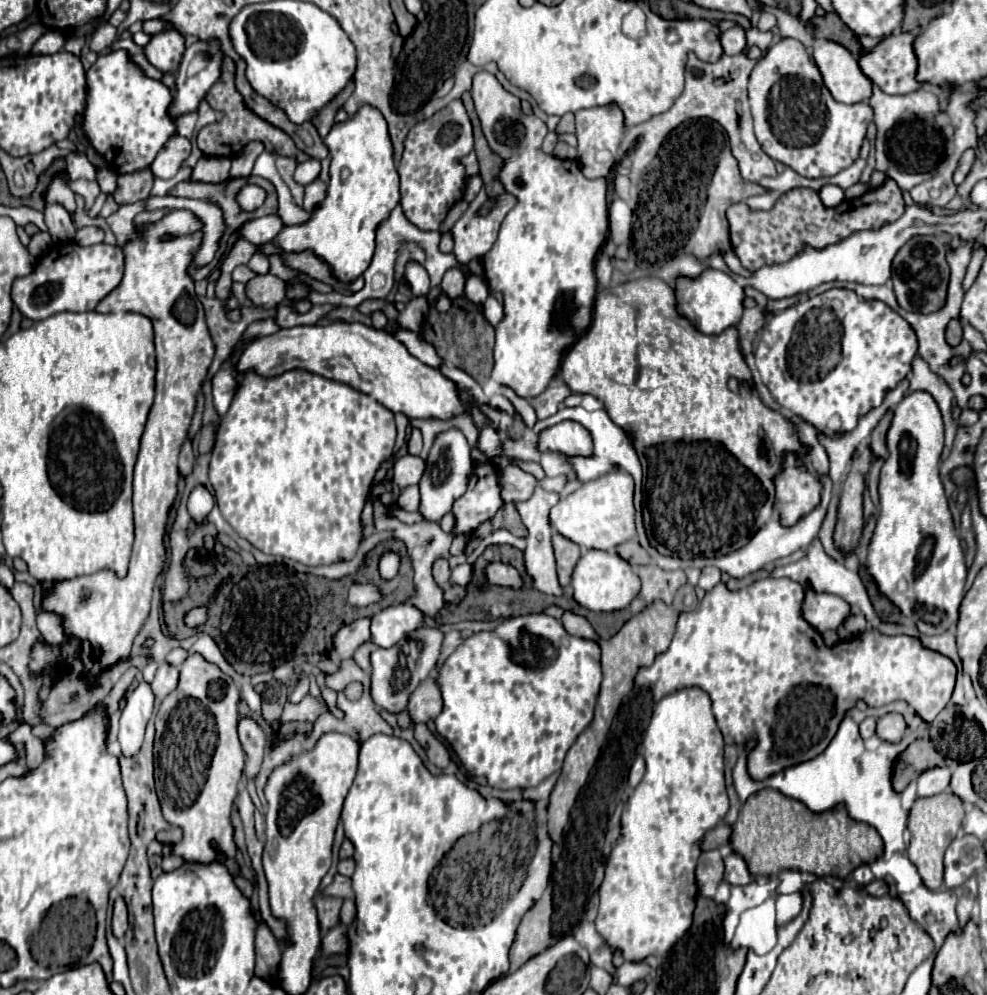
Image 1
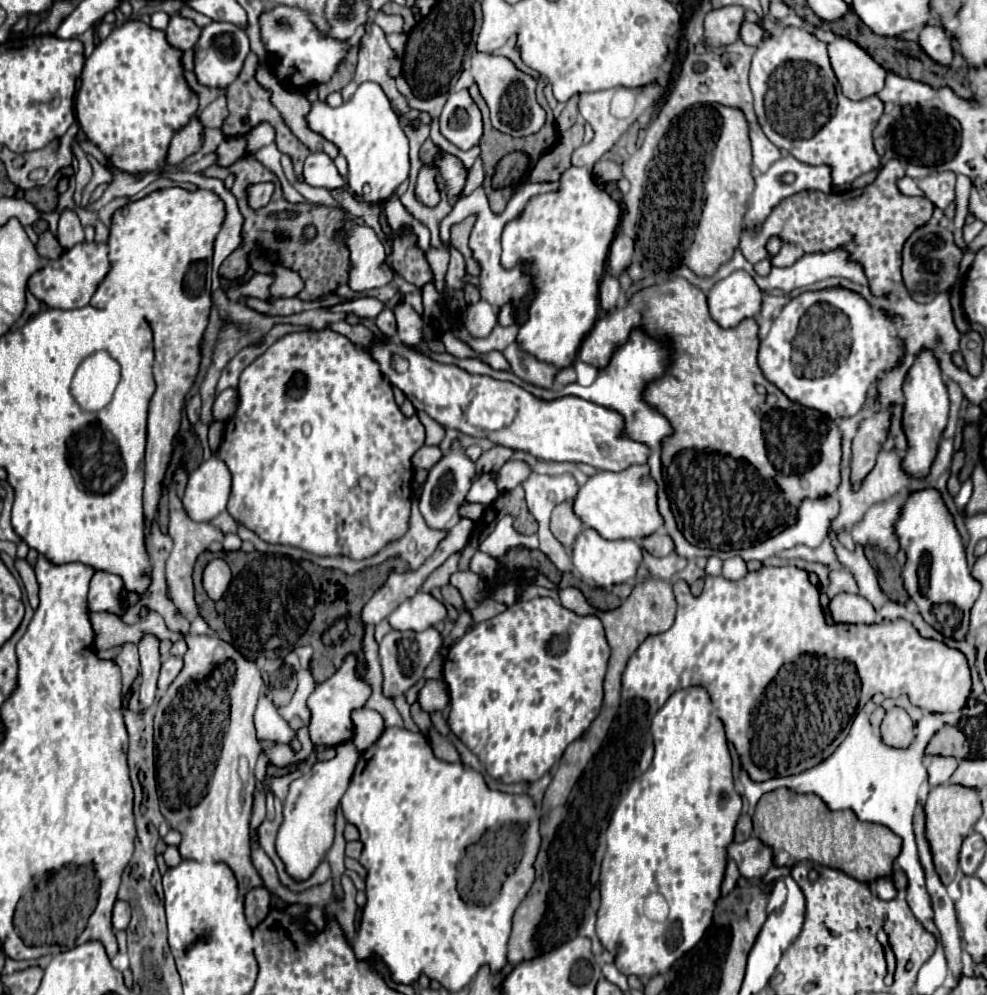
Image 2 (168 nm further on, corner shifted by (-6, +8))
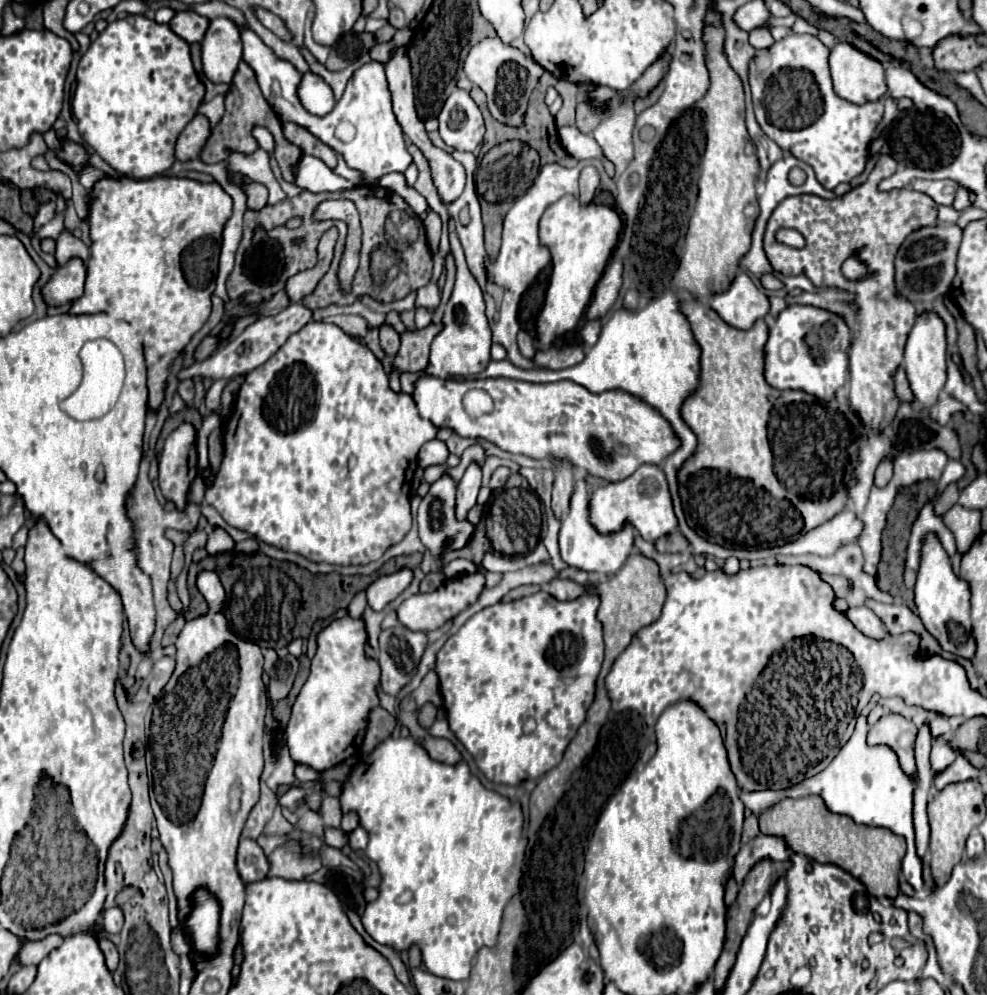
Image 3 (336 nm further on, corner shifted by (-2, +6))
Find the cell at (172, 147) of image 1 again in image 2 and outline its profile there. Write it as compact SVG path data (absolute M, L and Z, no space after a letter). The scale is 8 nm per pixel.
M193 118L185 128L181 128L173 136L173 140L169 144L167 158L165 158L167 166L181 164L187 156L195 154L201 148L201 144L203 144L203 126L201 126L199 120Z

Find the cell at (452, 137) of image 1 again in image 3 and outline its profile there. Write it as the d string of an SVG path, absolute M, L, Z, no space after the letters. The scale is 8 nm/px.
M455 90L447 98L439 114L439 134L453 150L473 152L481 144L485 136L483 116L467 90Z

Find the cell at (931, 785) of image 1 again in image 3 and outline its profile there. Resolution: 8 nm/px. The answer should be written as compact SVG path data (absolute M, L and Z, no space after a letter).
M933 738L933 748L931 748L931 770L941 772L945 770L957 756L957 750L951 748L949 740L943 738Z

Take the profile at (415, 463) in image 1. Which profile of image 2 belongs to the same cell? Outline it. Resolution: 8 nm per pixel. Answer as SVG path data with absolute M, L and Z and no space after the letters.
M421 446L413 458L411 458L411 464L415 470L429 470L437 464L437 460L441 458L441 450L437 446Z

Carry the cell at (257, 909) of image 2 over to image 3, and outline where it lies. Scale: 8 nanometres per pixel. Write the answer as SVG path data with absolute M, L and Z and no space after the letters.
M243 838L237 850L237 872L243 882L257 882L267 876L269 862L255 840Z

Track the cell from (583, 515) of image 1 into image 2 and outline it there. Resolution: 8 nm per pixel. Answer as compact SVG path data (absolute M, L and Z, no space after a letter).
M647 464L589 476L573 500L573 512L581 518L585 528L597 530L607 540L639 540L663 526L661 514L657 514L657 486L649 476Z

